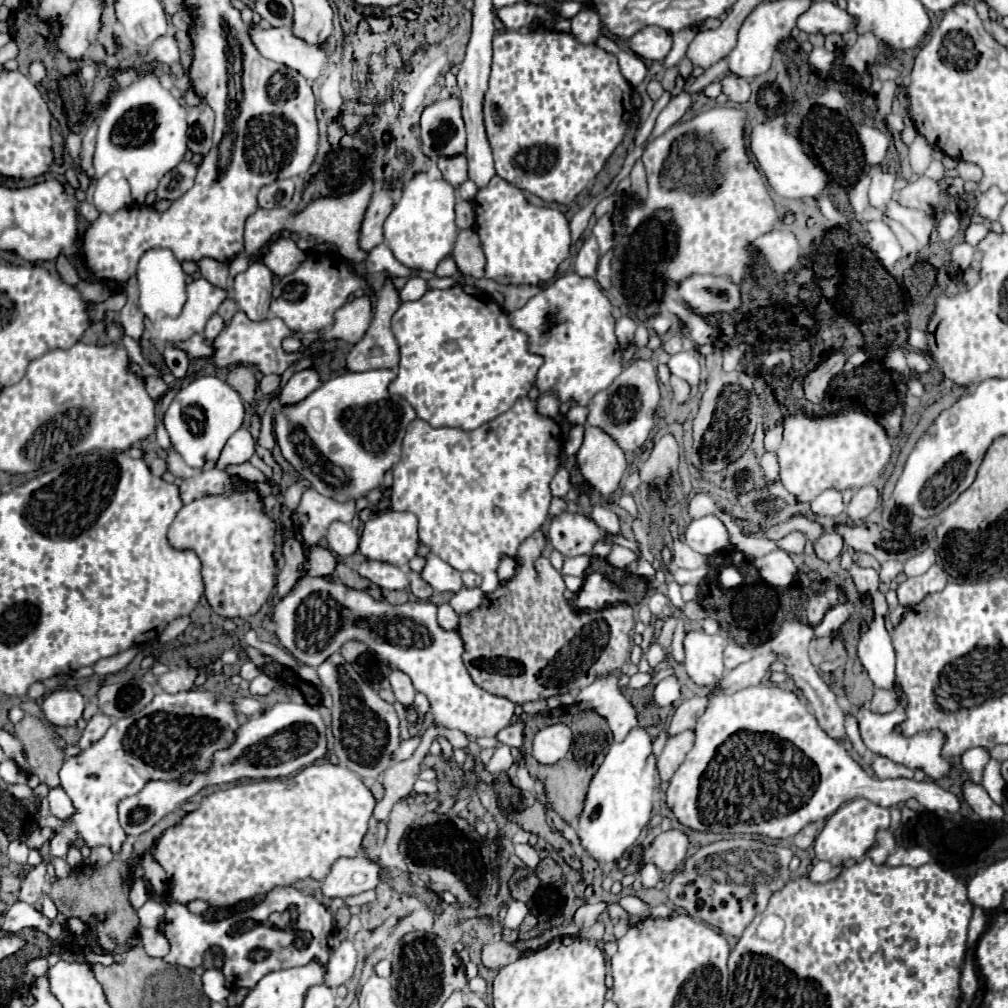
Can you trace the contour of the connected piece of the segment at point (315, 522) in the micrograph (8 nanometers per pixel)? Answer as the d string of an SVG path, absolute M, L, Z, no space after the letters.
M308 488L302 494L302 500L296 510L308 516L308 522L300 532L304 538L304 546L318 546L318 540L326 534L326 530L332 522L342 520L342 522L350 524L352 518L356 516L354 500L342 504L342 502L336 502L332 498L318 494L314 488Z

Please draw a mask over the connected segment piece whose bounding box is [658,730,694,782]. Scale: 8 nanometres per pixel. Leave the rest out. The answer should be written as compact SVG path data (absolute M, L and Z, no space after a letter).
M694 730L680 732L678 736L668 736L666 746L658 758L658 772L662 782L674 776L674 772L678 770L678 766L682 764L684 756L690 752L692 746L694 746Z

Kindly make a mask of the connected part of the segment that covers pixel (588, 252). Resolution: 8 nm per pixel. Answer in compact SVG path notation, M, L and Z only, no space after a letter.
M590 236L590 238L584 240L582 248L576 254L576 262L574 262L576 274L580 274L584 278L594 278L596 276L596 268L598 268L598 260L600 260L598 244L596 244L596 238Z

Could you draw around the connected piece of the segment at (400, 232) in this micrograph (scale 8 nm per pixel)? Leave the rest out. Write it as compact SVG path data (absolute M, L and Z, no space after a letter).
M416 174L404 188L402 198L384 222L384 238L400 264L410 270L434 272L438 262L452 256L456 242L454 224L456 190L446 180L430 180L428 174Z

